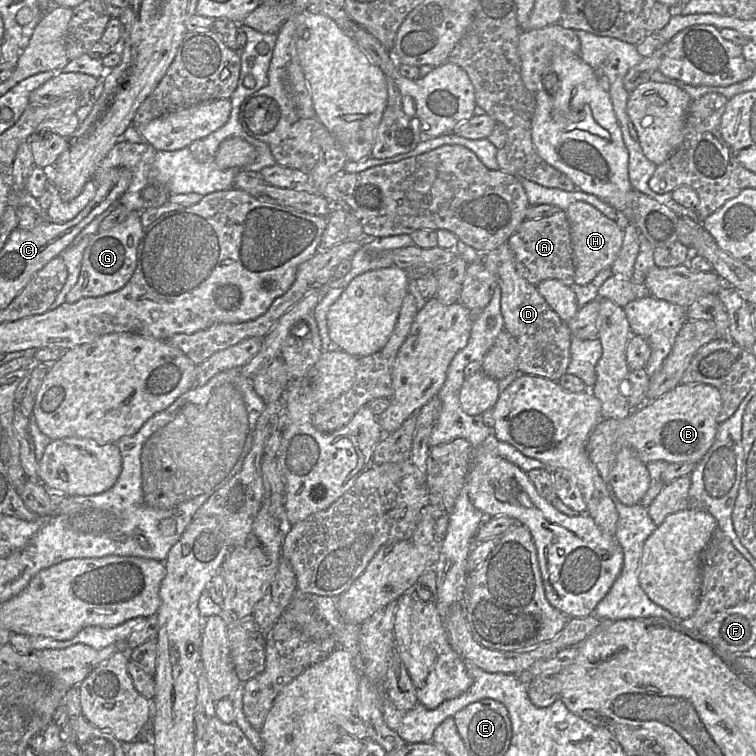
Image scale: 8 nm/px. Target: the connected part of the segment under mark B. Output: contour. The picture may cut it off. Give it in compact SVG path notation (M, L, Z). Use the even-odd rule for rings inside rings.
M681 382L663 396L646 401L623 419L601 419L588 438L586 452L605 482L609 482L616 455L624 447L632 449L644 464L658 460L697 464L715 440L721 408L722 399L716 387Z

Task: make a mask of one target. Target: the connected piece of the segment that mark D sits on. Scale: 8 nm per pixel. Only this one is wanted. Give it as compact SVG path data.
M508 241L488 253L480 254L482 254L485 267L496 278L501 289L504 330L515 338L519 347L518 371L557 381L566 373L570 362L572 334L567 323L562 321L549 306L536 286L519 274Z

